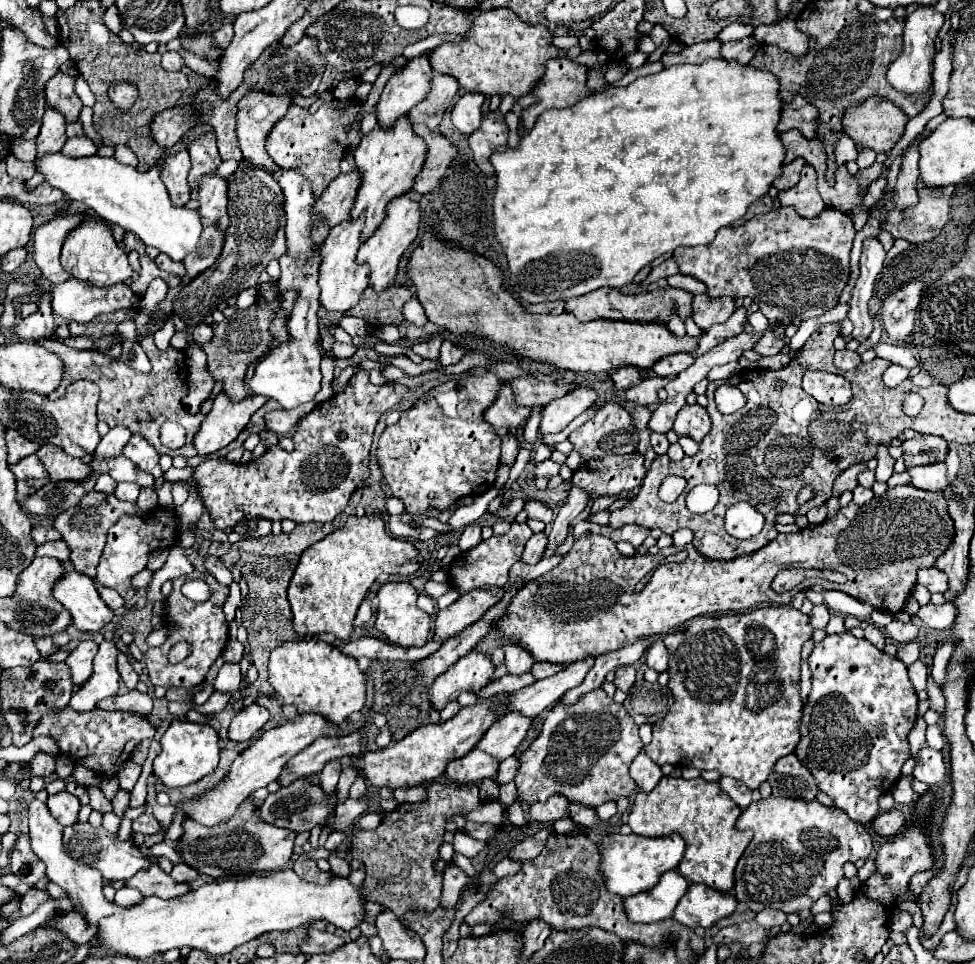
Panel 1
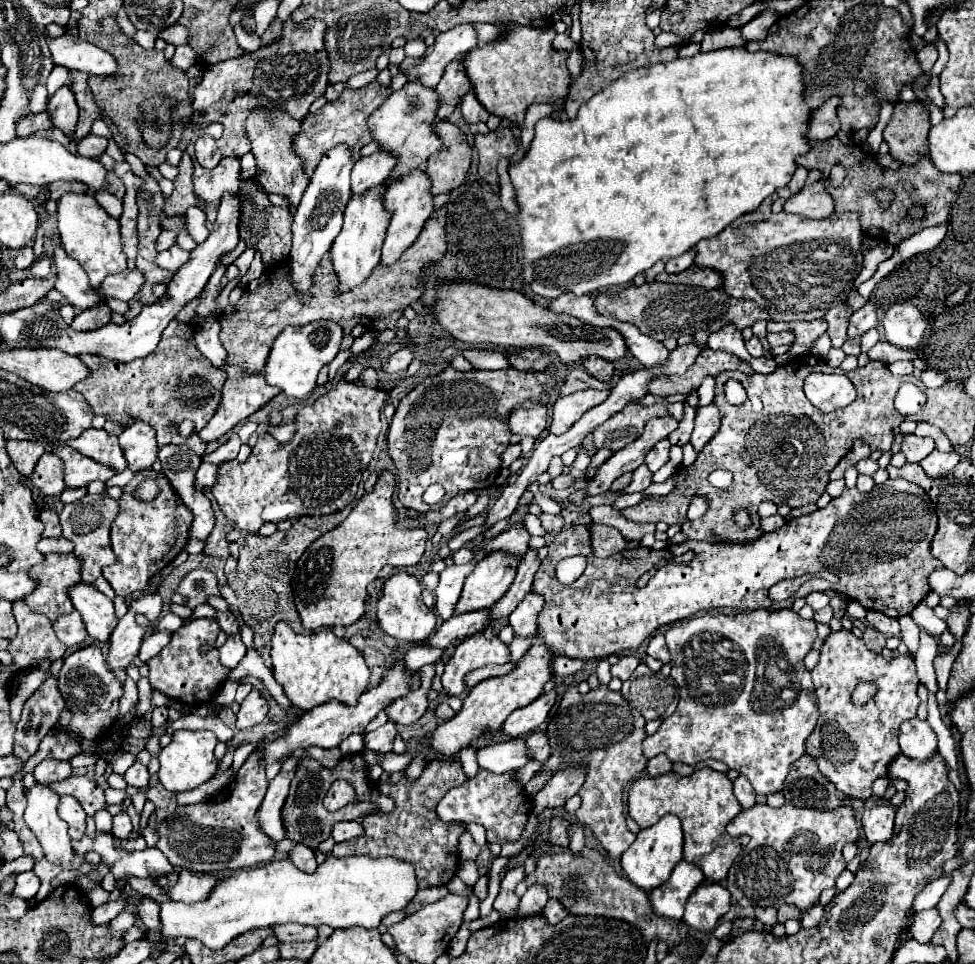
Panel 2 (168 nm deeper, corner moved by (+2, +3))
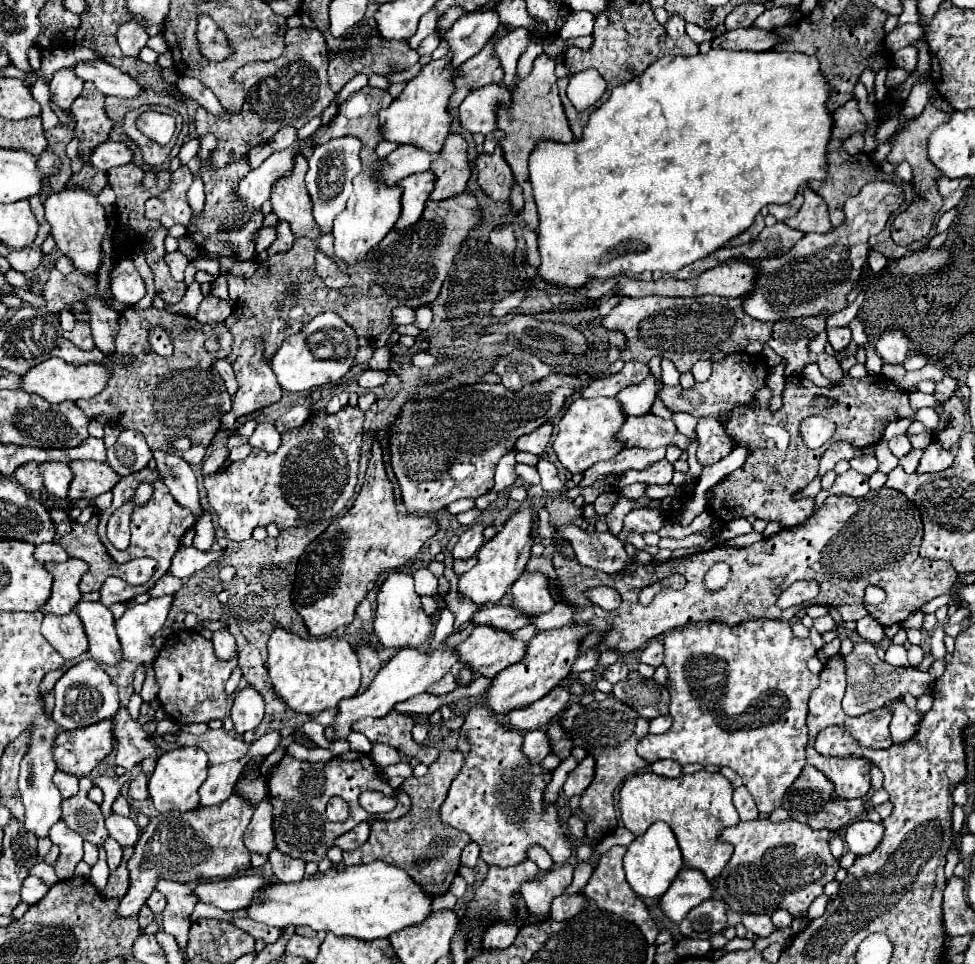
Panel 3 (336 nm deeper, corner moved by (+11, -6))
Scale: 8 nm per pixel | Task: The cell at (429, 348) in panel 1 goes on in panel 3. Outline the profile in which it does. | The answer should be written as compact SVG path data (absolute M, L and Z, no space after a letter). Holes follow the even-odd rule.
M366 370L366 372L360 374L358 384L366 390L372 390L376 386L382 386L386 380L388 380L388 374L384 374L382 370Z

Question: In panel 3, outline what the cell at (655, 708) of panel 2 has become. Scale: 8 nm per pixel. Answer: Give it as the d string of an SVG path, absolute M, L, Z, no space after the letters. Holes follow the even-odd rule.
M630 672L626 680L614 684L614 696L632 706L644 718L658 718L668 714L670 694L666 686L656 684L652 678L644 678L638 672Z

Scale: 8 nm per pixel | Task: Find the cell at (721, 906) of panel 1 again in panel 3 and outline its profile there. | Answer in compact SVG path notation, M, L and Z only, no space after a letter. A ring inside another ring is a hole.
M706 900L680 922L680 934L686 938L710 938L726 928L726 904L720 900Z

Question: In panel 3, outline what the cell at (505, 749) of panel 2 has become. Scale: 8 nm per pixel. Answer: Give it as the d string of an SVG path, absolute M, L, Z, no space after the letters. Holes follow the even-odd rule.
M532 730L524 734L524 746L522 746L524 754L532 760L532 762L542 762L552 750L548 746L548 734L546 730Z

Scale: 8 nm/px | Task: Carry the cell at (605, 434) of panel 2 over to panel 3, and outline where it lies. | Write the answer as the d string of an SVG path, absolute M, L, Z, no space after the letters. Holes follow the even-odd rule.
M644 414L640 418L628 418L618 434L618 438L626 444L626 448L660 448L660 446L678 446L686 450L690 440L680 434L672 420L658 418L654 414Z

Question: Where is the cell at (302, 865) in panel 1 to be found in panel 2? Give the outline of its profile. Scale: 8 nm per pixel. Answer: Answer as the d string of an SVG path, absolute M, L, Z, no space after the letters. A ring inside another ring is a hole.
M295 845L291 851L289 851L289 859L301 869L301 871L307 871L307 873L313 873L317 869L317 863L315 863L315 851L305 847L305 845Z

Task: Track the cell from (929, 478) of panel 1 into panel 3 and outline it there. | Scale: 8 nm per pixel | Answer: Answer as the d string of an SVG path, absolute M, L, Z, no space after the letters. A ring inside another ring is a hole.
M930 442L924 450L924 456L920 460L920 466L918 466L918 472L924 474L924 472L940 472L940 470L946 470L948 466L952 466L954 462L954 454L950 450L944 450L940 446L940 442Z

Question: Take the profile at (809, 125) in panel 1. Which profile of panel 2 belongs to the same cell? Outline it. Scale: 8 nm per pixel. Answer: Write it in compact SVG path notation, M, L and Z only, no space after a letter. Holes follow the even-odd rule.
M831 97L831 99L827 99L825 105L811 111L809 125L807 125L807 137L809 139L825 141L825 139L837 135L837 131L839 131L837 107L839 107L839 99Z

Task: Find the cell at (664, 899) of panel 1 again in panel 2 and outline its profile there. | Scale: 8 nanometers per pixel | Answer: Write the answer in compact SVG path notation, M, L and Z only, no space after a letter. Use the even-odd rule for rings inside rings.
M679 861L669 881L665 881L663 885L659 885L649 893L653 913L667 919L681 919L685 901L699 883L703 883L701 869L697 869L687 861Z

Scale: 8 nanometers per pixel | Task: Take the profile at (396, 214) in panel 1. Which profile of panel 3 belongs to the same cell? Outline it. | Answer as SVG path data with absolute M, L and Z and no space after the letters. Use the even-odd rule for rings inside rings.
M430 170L418 172L418 174L404 178L398 186L404 190L404 194L402 194L402 214L396 222L396 228L402 230L420 220L424 202L428 200L428 196L434 190L434 176Z

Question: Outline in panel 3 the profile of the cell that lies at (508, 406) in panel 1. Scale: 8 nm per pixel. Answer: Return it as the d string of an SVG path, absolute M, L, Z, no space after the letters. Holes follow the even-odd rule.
M546 422L538 430L534 430L532 434L522 436L516 442L516 450L522 450L522 452L530 452L530 454L538 454L540 456L544 452L544 448L548 446L552 434L554 434L554 424L552 422Z

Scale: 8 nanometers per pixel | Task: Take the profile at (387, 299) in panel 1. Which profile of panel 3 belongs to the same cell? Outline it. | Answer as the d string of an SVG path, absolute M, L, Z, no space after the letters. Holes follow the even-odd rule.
M470 192L442 202L428 200L416 226L408 226L408 230L390 230L386 238L368 252L368 258L362 258L356 266L340 264L340 268L350 276L350 284L338 290L328 288L314 270L316 250L322 250L328 256L334 254L332 234L322 236L318 242L298 238L288 252L268 256L264 262L260 262L256 272L246 278L246 290L236 302L236 312L226 320L228 330L234 334L234 350L228 356L228 362L234 362L240 344L254 336L264 338L266 356L272 358L288 336L300 332L308 320L322 312L336 312L354 326L358 336L378 336L390 326L392 308L400 304L418 308L436 300L442 282L446 280L448 270L460 252L460 242L464 242L464 238L468 238L468 230L480 222L482 212L478 200ZM292 284L298 284L298 296L284 294Z

